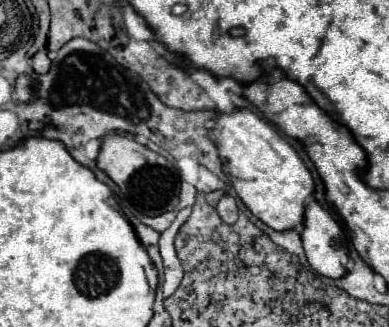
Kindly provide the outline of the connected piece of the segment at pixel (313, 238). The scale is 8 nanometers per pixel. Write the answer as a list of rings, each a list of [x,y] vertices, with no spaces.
[[[309,202],[307,208],[305,208],[301,240],[303,240],[307,262],[311,264],[313,270],[317,270],[319,274],[329,276],[329,278],[341,278],[347,272],[347,264],[349,264],[349,236],[331,218],[331,214],[325,208],[321,208],[317,202]]]

